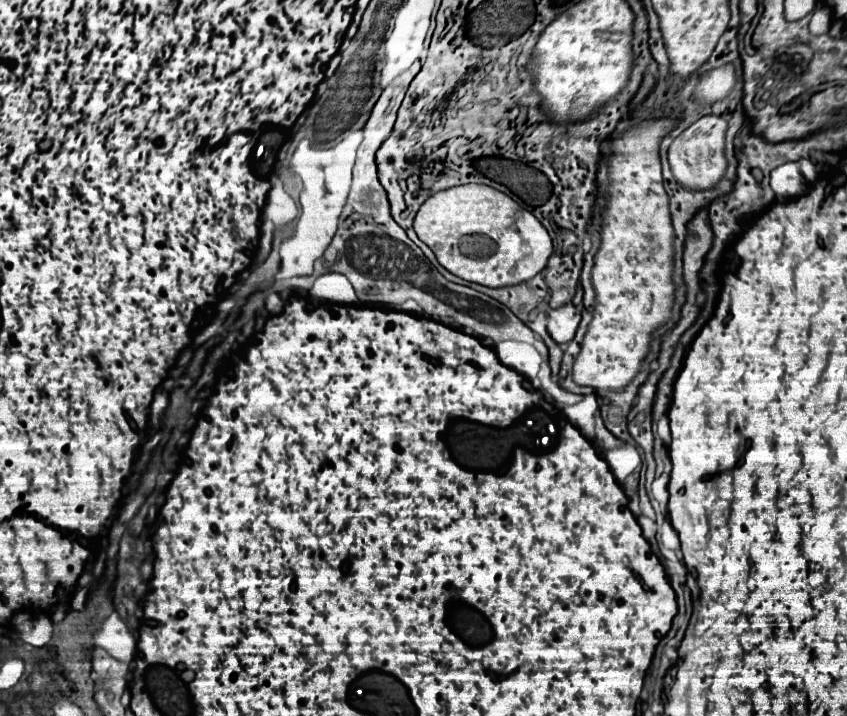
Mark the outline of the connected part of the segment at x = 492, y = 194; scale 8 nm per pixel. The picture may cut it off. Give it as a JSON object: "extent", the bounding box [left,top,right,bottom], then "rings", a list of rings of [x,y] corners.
{"extent":[414,185,552,287],"rings":[[[460,185],[434,193],[416,213],[414,231],[420,241],[424,241],[434,251],[438,263],[444,269],[464,281],[486,287],[508,287],[524,283],[538,275],[552,255],[552,239],[546,227],[528,209],[520,207],[514,199],[488,185]]]}

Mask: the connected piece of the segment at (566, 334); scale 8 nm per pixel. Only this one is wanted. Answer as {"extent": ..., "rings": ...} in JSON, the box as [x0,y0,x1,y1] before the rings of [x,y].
{"extent":[546,303,582,345],"rings":[[[568,303],[568,305],[550,313],[550,319],[548,319],[546,327],[548,327],[550,337],[558,345],[564,345],[564,343],[570,343],[574,339],[580,321],[582,321],[580,309],[576,309],[572,303]]]}

